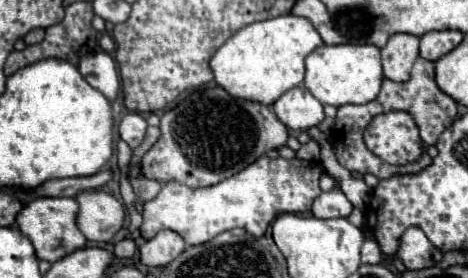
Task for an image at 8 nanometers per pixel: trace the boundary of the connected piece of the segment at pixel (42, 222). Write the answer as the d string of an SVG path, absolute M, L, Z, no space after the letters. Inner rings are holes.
M38 197L30 205L20 211L16 217L18 229L32 241L38 259L58 261L64 253L72 253L72 249L80 249L86 245L86 237L78 229L78 201L68 197Z

